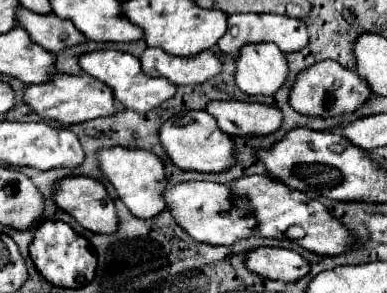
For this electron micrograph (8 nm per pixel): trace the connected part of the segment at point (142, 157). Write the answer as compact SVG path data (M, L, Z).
M127 147L99 149L99 171L103 179L107 179L115 187L119 199L129 207L129 211L135 217L147 219L163 211L161 191L165 189L165 171L163 171L163 161L157 155Z

